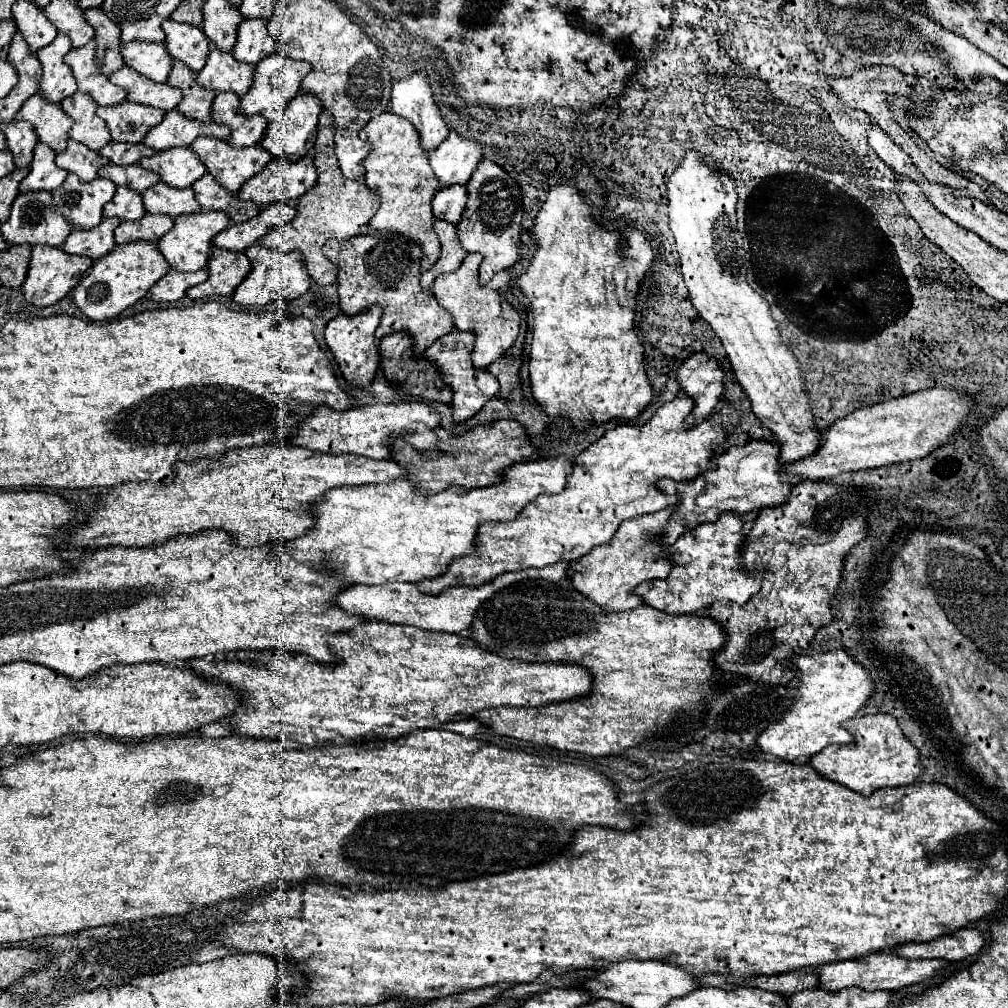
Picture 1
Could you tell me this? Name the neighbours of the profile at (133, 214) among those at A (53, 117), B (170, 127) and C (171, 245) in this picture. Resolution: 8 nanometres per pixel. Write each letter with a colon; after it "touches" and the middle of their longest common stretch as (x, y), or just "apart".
A: apart
B: apart
C: apart

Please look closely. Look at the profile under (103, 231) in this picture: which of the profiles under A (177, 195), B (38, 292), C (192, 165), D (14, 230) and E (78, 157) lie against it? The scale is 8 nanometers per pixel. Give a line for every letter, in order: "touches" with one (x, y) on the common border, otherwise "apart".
A: apart
B: touches (75, 254)
C: apart
D: touches (66, 238)
E: apart

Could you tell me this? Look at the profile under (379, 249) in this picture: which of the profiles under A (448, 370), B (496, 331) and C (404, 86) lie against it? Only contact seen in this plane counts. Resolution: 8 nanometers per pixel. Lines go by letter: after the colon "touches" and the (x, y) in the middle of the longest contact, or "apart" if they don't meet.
A: touches (437, 340)
B: touches (442, 307)
C: apart

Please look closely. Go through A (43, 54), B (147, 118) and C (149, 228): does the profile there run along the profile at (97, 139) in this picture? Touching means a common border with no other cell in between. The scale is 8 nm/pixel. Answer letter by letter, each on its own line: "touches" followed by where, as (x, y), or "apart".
A: touches (68, 97)
B: touches (104, 122)
C: apart

